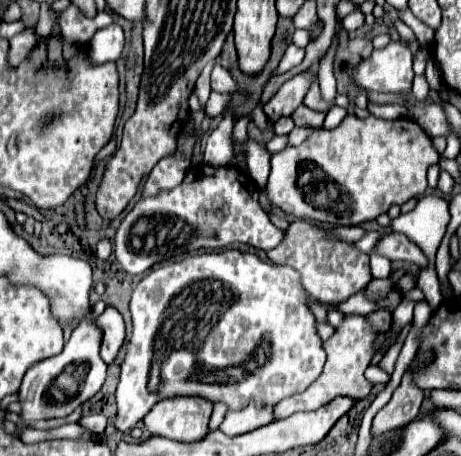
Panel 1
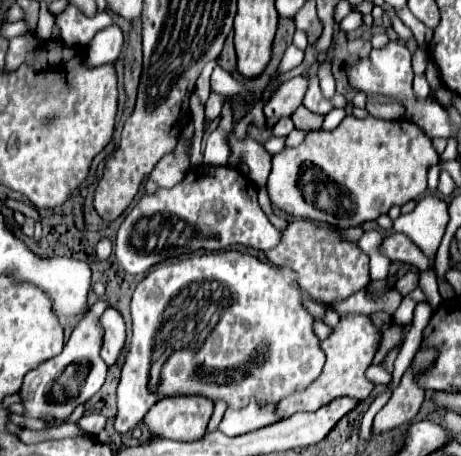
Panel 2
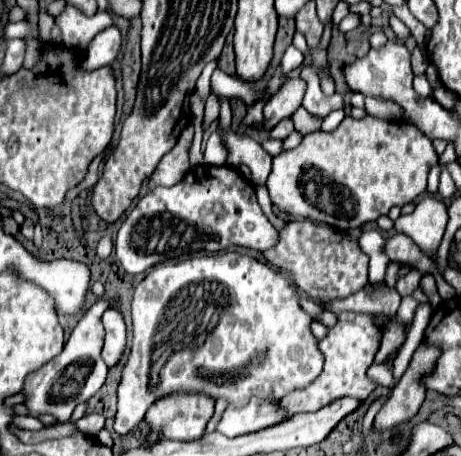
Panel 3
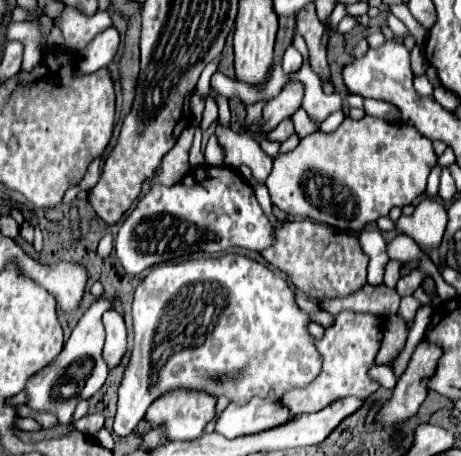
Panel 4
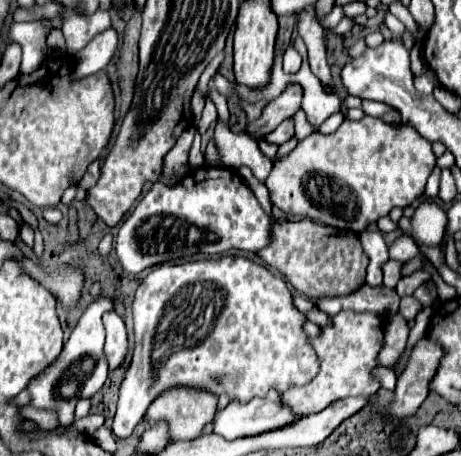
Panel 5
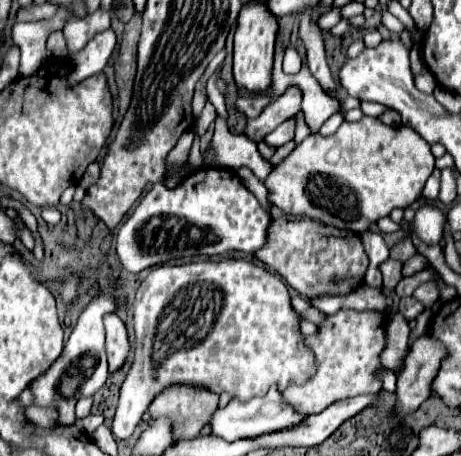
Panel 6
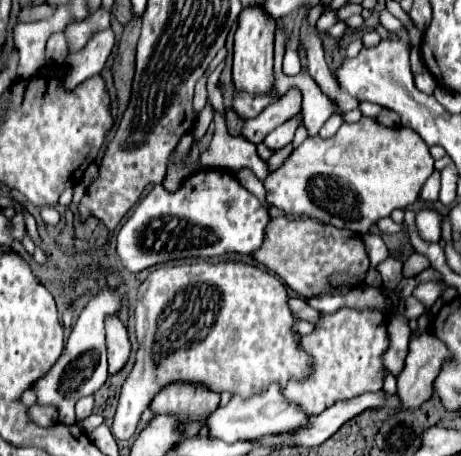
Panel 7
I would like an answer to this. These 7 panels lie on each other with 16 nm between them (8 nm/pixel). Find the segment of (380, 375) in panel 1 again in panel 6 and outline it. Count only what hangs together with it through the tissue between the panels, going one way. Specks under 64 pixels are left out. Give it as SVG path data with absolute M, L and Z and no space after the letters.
M382 368L380 370L380 378L382 380L382 388L394 393L396 390L397 376L392 371Z

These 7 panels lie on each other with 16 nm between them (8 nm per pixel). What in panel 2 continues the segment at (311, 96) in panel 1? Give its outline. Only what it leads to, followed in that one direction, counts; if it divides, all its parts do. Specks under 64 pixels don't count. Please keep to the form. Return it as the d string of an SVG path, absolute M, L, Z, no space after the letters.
M306 68L302 76L308 76L308 92L304 96L304 106L320 116L326 116L332 108L346 108L346 98L342 94L336 94L332 98L324 98L322 90L316 82L316 72L312 68Z

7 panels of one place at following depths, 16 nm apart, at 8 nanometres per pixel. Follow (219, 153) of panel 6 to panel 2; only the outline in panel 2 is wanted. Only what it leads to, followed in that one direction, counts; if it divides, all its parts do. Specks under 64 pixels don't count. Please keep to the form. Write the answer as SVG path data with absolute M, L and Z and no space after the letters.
M232 132L228 134L228 146L230 146L230 166L246 164L250 168L250 180L256 182L258 186L266 184L266 178L270 174L272 166L272 156L250 136L246 138L236 138Z

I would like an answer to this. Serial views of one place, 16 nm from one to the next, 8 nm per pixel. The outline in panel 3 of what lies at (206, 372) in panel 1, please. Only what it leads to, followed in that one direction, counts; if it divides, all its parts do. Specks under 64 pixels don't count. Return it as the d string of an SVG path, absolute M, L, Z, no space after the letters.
M226 252L226 254L218 254L218 256L200 256L200 258L188 258L182 262L164 262L158 264L154 268L150 268L148 276L136 286L134 292L134 300L132 300L132 320L134 320L134 342L132 342L132 350L128 356L128 362L124 366L122 372L122 382L118 386L118 412L114 418L114 432L120 436L130 434L138 422L144 418L148 406L152 406L160 396L170 394L170 392L204 392L212 398L226 398L230 404L248 404L250 398L270 398L274 396L274 400L282 400L290 390L296 388L304 388L308 386L322 368L322 356L320 350L316 348L316 338L310 332L310 324L312 318L310 314L306 314L300 306L298 306L298 288L292 284L292 276L288 276L288 272L280 272L268 264L262 264L250 256L244 254L236 254L236 252Z

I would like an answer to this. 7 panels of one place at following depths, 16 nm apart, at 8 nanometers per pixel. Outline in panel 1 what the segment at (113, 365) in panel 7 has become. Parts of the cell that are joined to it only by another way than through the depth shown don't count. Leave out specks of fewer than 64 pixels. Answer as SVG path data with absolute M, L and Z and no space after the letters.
M108 306L102 316L98 316L98 324L100 328L104 330L104 340L102 340L102 360L106 364L112 364L124 344L124 338L126 338L126 332L124 332L124 320L122 320L122 314Z

